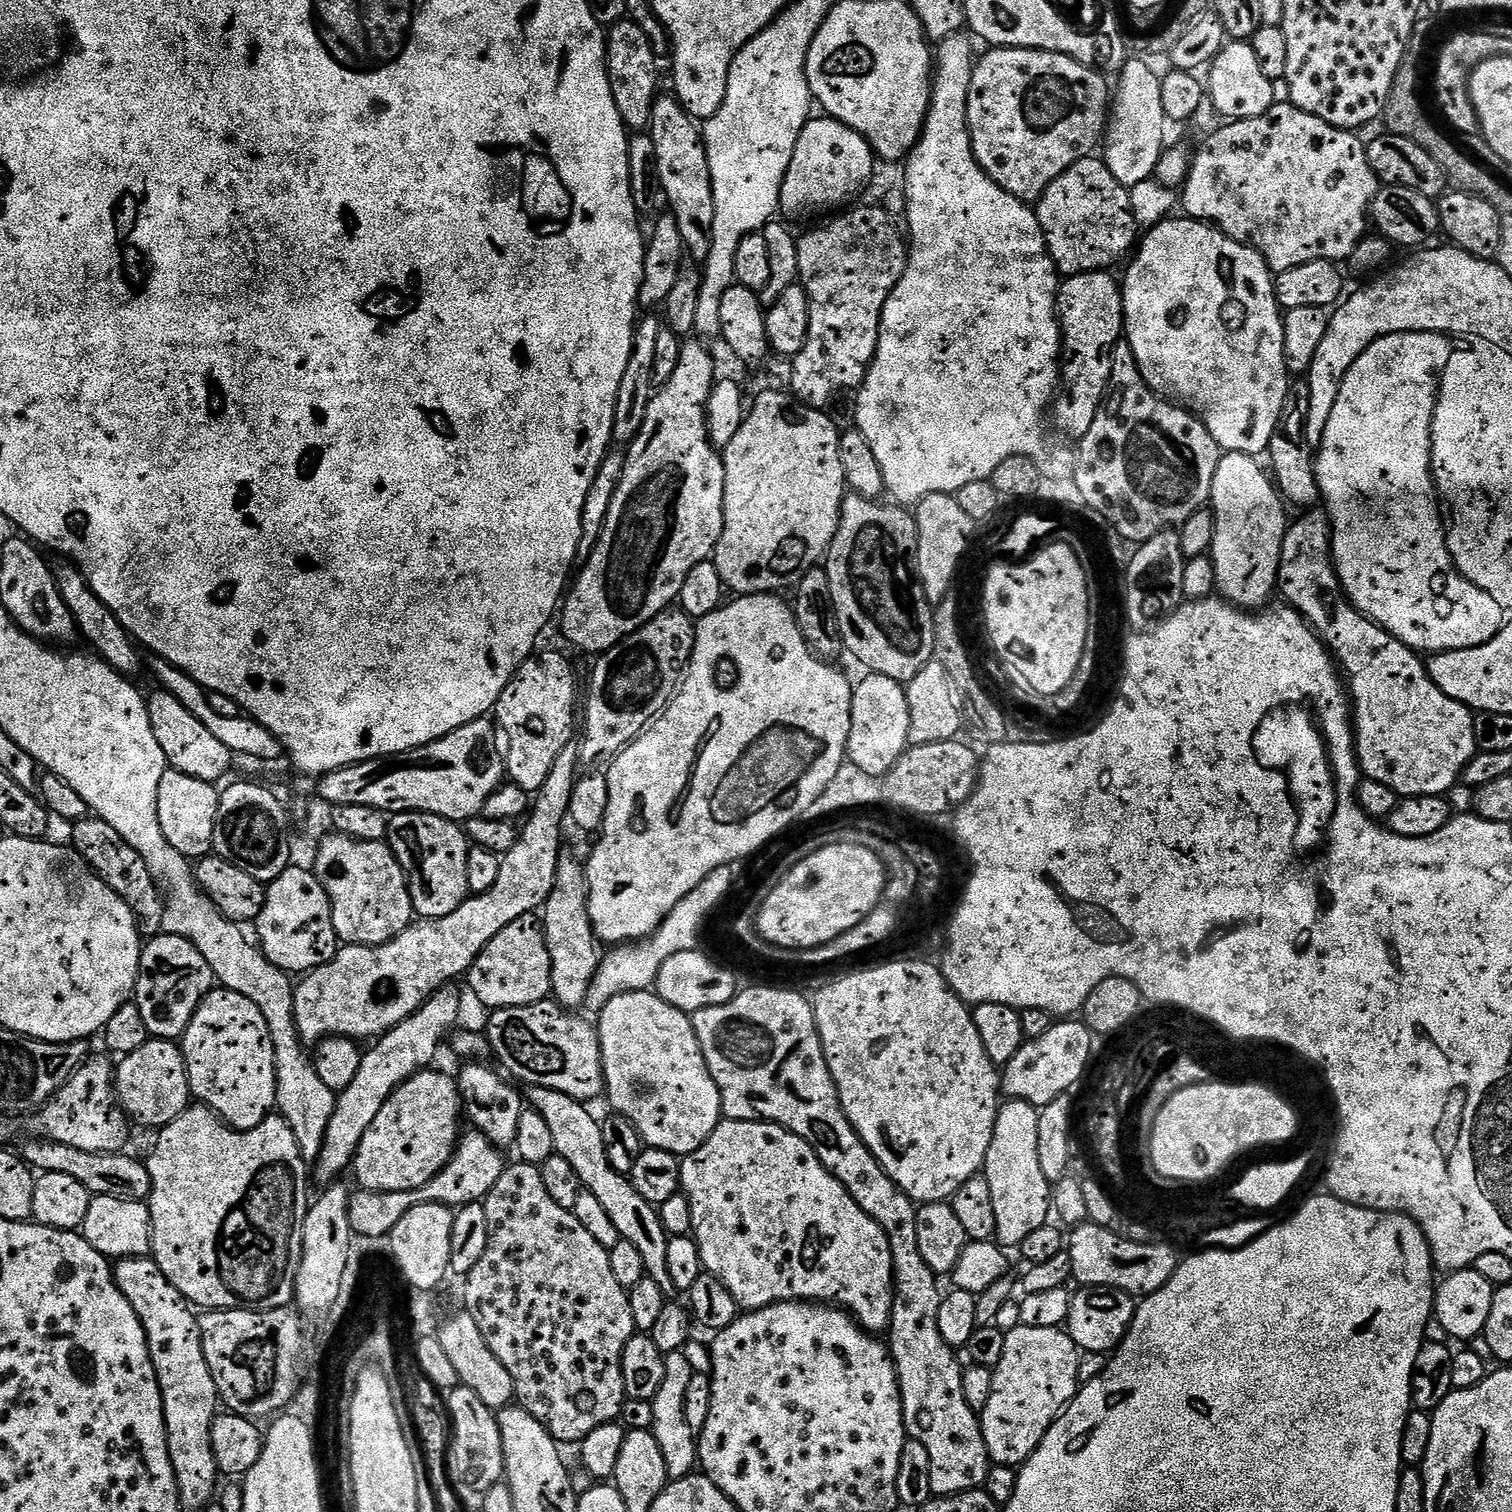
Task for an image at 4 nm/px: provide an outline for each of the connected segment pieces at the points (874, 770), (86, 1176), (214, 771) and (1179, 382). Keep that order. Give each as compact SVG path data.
M865 675L861 684L852 690L852 713L850 714L850 738L848 739L847 759L858 770L883 778L896 765L898 758L908 751L910 745L910 706L905 685L894 678Z
M29 1139L29 1144L22 1151L22 1159L29 1168L37 1173L53 1172L54 1174L70 1174L77 1182L82 1182L86 1190L93 1196L106 1198L122 1198L130 1202L147 1201L152 1194L152 1179L147 1163L143 1159L135 1160L129 1154L118 1152L87 1152L74 1150L74 1146L56 1144L53 1140Z
M156 690L153 696L147 697L150 726L154 726L154 738L158 738L158 746L162 746L162 754L166 754L169 769L190 774L190 778L198 778L207 784L216 784L232 768L234 754L178 698L174 698L163 690Z
M1191 218L1176 219L1166 219L1143 233L1142 239L1131 257L1132 265L1129 266L1124 280L1122 276L1124 336L1130 350L1134 350L1134 358L1142 378L1157 396L1163 396L1165 400L1185 408L1193 416L1197 416L1206 426L1206 430L1210 430L1210 438L1214 438L1214 442L1218 442L1218 446L1224 452L1237 452L1259 457L1261 454L1267 453L1270 438L1274 438L1274 430L1278 426L1278 418L1282 414L1282 406L1286 402L1290 387L1290 373L1287 366L1284 365L1284 321L1282 309L1276 303L1276 285L1273 273L1258 252L1248 248L1245 244L1239 244L1237 240L1230 239L1219 228Z

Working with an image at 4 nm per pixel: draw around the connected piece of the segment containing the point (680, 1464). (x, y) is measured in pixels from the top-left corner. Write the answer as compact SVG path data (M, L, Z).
M687 1351L669 1352L665 1355L666 1371L662 1374L662 1386L658 1386L658 1394L652 1399L654 1422L650 1431L658 1438L658 1447L662 1449L662 1459L666 1462L666 1474L669 1481L681 1480L697 1471L700 1459L698 1433L690 1430L686 1423L686 1389L690 1386L690 1378L694 1371L692 1360Z

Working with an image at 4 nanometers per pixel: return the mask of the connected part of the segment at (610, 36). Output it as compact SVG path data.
M630 18L619 20L606 32L608 49L608 81L614 94L614 106L618 106L618 114L625 128L644 130L651 125L652 107L658 95L656 89L656 56L657 49L652 47L650 38L642 26L638 26Z

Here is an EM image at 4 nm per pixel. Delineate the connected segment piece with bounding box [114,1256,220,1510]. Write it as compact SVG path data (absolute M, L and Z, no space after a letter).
M135 1256L129 1260L115 1261L114 1275L118 1290L122 1290L122 1294L126 1294L126 1302L134 1306L134 1314L138 1314L148 1339L150 1358L154 1362L154 1370L162 1394L170 1462L174 1466L174 1474L178 1482L180 1507L184 1510L188 1508L207 1509L217 1495L218 1483L216 1484L216 1480L218 1481L220 1476L212 1449L212 1424L218 1415L218 1409L216 1409L216 1404L218 1408L218 1397L214 1378L210 1374L210 1366L206 1366L206 1354L202 1350L202 1334L197 1313L193 1305L184 1299L184 1295L168 1281L166 1274L162 1274L156 1261L148 1256Z

